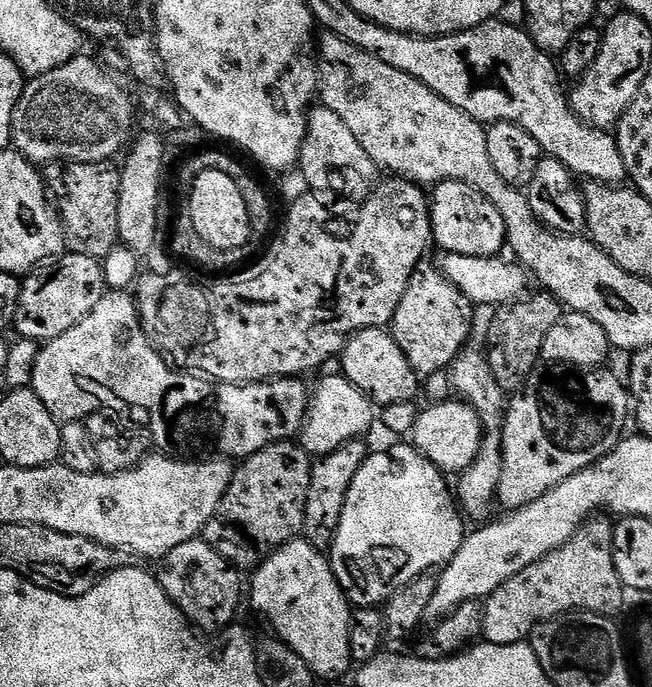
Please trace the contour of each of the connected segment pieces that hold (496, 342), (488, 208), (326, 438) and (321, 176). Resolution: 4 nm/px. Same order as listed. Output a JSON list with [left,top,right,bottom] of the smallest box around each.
[[488,290,566,388],[430,183,508,258],[306,374,378,456],[299,106,378,196]]

